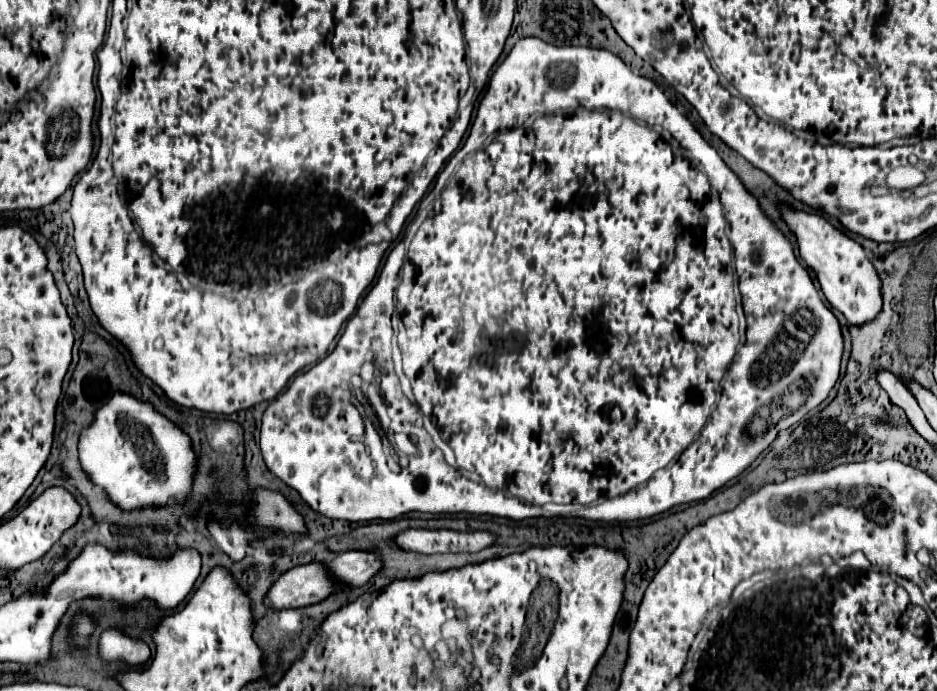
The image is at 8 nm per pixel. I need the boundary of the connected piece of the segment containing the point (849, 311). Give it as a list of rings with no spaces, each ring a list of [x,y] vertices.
[[[783,206],[783,218],[797,234],[799,254],[807,262],[807,266],[815,270],[829,304],[843,312],[851,326],[863,326],[875,320],[883,310],[881,278],[871,260],[867,260],[865,250],[855,240],[833,228],[821,214],[805,214]]]

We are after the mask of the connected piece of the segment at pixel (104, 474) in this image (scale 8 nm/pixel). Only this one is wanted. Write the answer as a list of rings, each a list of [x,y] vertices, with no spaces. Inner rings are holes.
[[[115,396],[99,408],[95,422],[81,434],[79,460],[89,478],[107,490],[119,508],[135,510],[165,506],[171,498],[183,502],[191,490],[191,474],[195,474],[197,456],[189,436],[161,416],[149,402],[131,396]]]

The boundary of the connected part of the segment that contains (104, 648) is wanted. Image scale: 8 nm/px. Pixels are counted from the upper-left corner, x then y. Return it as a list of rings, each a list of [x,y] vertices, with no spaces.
[[[109,630],[101,636],[99,650],[105,660],[125,660],[129,664],[147,662],[151,656],[151,650],[143,640],[131,640],[117,630]]]

